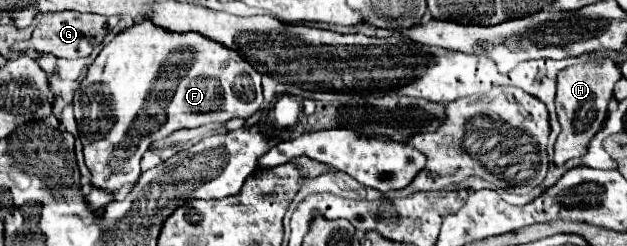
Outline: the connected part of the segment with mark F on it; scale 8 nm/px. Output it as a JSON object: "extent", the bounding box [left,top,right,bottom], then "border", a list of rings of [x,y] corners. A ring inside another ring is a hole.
{"extent":[74,19,260,193],"border":[[[148,19],[134,23],[100,51],[74,95],[74,115],[80,131],[80,141],[84,145],[85,164],[92,175],[92,187],[110,193],[118,193],[122,187],[134,185],[138,181],[140,159],[152,141],[168,137],[178,129],[190,129],[204,123],[224,123],[234,117],[248,119],[260,107],[260,73],[236,51],[208,41],[198,33],[172,33],[160,29]],[[236,77],[240,77],[240,97],[236,97]]]}

